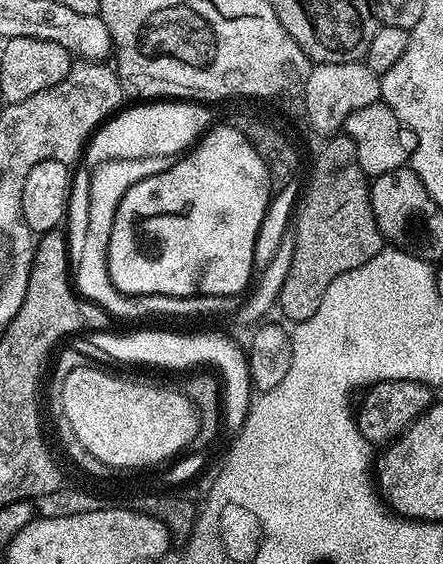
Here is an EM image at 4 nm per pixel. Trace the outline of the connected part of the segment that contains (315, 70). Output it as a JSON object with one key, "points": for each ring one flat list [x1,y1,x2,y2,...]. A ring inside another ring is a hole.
{"points":[[365,62,357,63,319,63,311,66,310,76,304,84,304,102,306,104,306,117,309,126,315,131,318,130,322,137,330,137,341,132,345,128,348,117,368,105,379,102,382,93,382,80,372,69,366,67]]}

